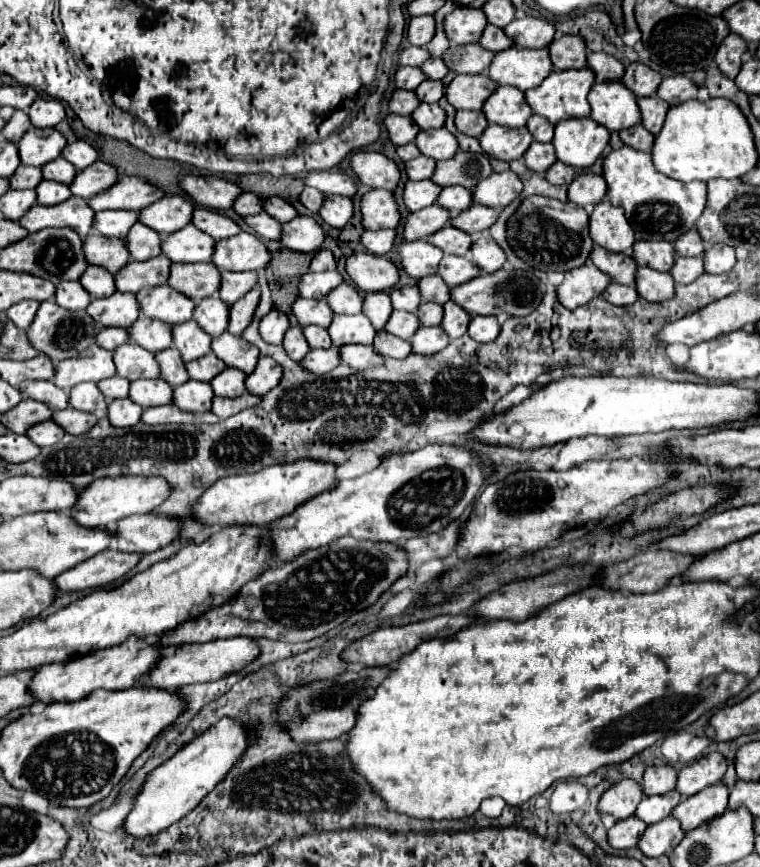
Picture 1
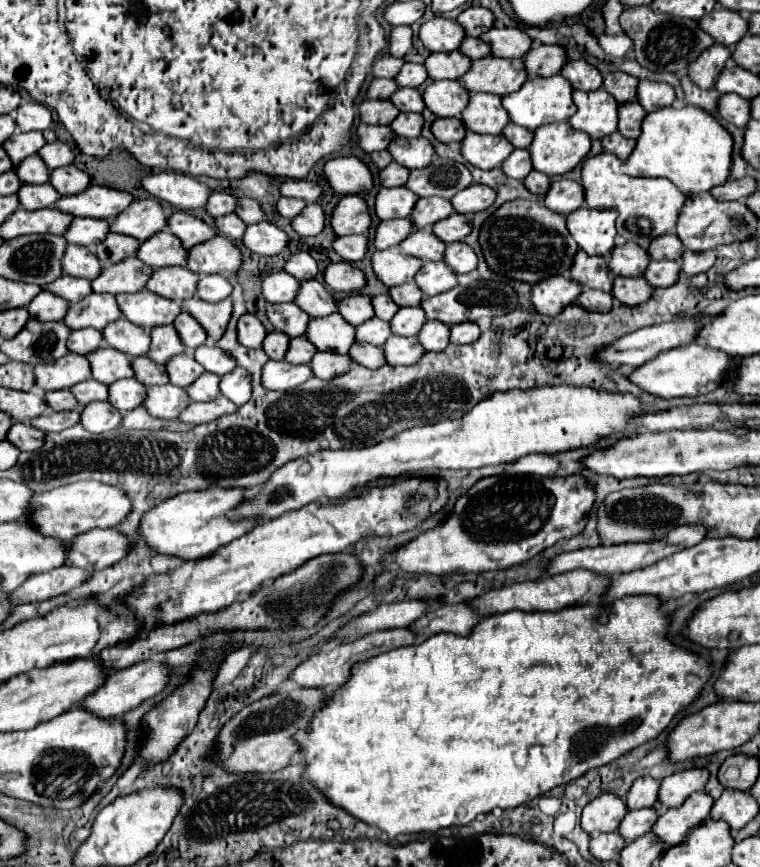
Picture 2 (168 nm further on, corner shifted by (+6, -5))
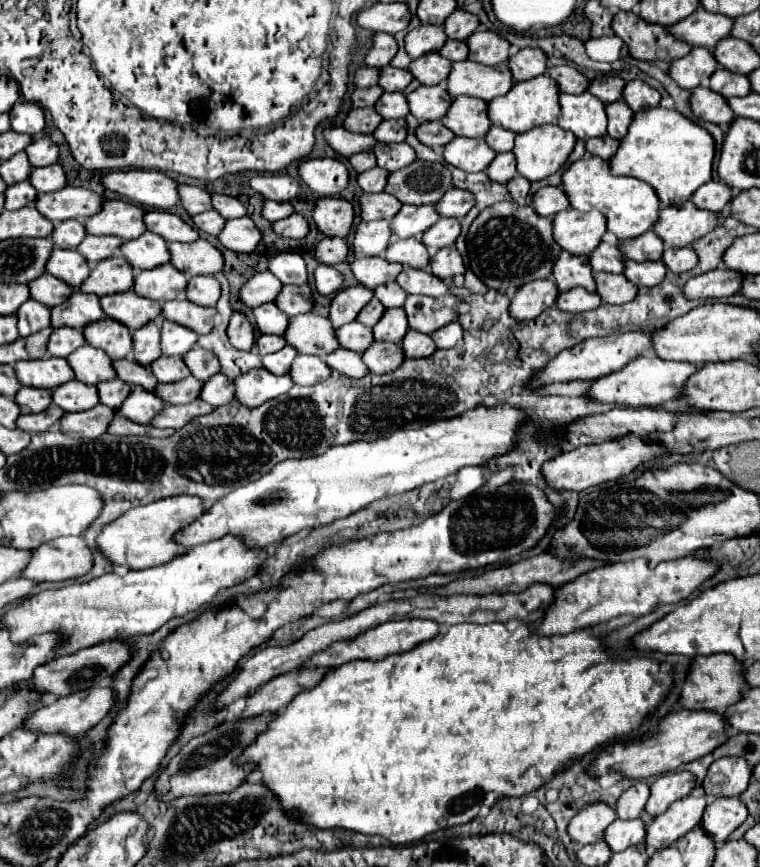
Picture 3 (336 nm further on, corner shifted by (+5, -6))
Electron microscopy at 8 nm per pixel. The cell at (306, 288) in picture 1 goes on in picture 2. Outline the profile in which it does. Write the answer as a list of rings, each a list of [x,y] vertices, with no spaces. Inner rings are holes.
[[[274,272],[264,278],[262,282],[262,294],[266,302],[276,304],[276,302],[294,302],[294,296],[298,292],[300,282],[292,278],[290,274],[284,272]]]

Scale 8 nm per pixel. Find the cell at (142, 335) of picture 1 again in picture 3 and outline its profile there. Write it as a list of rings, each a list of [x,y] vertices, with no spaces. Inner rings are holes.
[[[109,317],[85,327],[85,339],[89,345],[103,349],[111,359],[127,357],[133,351],[131,331]]]

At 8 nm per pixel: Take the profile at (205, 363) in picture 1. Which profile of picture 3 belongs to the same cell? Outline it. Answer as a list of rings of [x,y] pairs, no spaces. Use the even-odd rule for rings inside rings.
[[[163,355],[151,363],[151,371],[159,383],[175,383],[191,375],[185,361],[177,355]]]

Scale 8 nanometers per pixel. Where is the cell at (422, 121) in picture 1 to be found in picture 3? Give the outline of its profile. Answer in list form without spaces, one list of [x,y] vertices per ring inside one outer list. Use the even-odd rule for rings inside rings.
[[[405,119],[383,121],[373,135],[381,143],[401,143],[407,137],[407,123],[405,123]]]

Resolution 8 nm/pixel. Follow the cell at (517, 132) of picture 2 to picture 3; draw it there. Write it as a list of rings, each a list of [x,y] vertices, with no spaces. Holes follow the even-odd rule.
[[[493,125],[493,127],[489,129],[489,135],[485,137],[485,141],[487,141],[497,153],[503,153],[503,151],[511,151],[511,149],[515,147],[515,137],[517,137],[517,133]]]

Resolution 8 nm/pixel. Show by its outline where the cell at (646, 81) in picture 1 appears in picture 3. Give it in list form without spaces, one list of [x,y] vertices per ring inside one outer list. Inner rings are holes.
[[[597,75],[589,85],[589,91],[599,97],[605,105],[619,101],[623,97],[623,89],[625,81],[619,75]]]

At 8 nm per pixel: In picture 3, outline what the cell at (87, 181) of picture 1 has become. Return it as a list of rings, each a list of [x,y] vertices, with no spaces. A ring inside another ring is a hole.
[[[59,163],[49,165],[49,167],[33,169],[29,181],[31,181],[31,185],[33,185],[39,193],[59,191],[59,189],[67,187],[67,175],[65,175],[65,171],[63,171],[63,167],[61,167]]]

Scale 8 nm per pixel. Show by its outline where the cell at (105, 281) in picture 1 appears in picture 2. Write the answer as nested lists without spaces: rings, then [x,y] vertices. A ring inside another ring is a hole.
[[[60,276],[60,278],[56,278],[56,282],[52,282],[52,286],[44,286],[44,290],[58,294],[66,302],[78,302],[80,298],[84,298],[86,294],[92,292],[88,280],[72,278],[72,276]]]

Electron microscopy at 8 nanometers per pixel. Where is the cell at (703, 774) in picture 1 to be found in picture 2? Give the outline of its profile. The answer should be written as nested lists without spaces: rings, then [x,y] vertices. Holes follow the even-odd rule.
[[[690,768],[690,770],[684,770],[684,772],[676,772],[672,776],[666,776],[660,782],[658,800],[668,808],[676,808],[692,792],[704,790],[706,782],[708,782],[708,770],[706,768]]]

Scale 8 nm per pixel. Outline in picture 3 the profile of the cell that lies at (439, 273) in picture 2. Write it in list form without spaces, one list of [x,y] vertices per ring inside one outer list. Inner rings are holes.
[[[407,267],[401,271],[401,275],[397,277],[397,283],[409,293],[409,295],[427,295],[427,297],[441,297],[445,293],[449,293],[449,285],[433,275],[427,269],[415,269],[415,267]]]

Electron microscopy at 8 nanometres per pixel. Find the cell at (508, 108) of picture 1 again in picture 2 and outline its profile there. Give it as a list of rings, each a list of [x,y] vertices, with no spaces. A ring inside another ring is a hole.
[[[470,94],[468,106],[460,116],[464,128],[478,134],[500,134],[510,122],[500,100],[496,94]]]

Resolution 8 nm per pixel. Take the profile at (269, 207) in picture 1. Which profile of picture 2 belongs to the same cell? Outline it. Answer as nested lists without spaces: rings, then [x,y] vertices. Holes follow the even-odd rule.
[[[238,198],[238,206],[236,206],[236,216],[242,218],[246,224],[256,224],[264,220],[264,212],[260,208],[260,204],[252,198]]]

